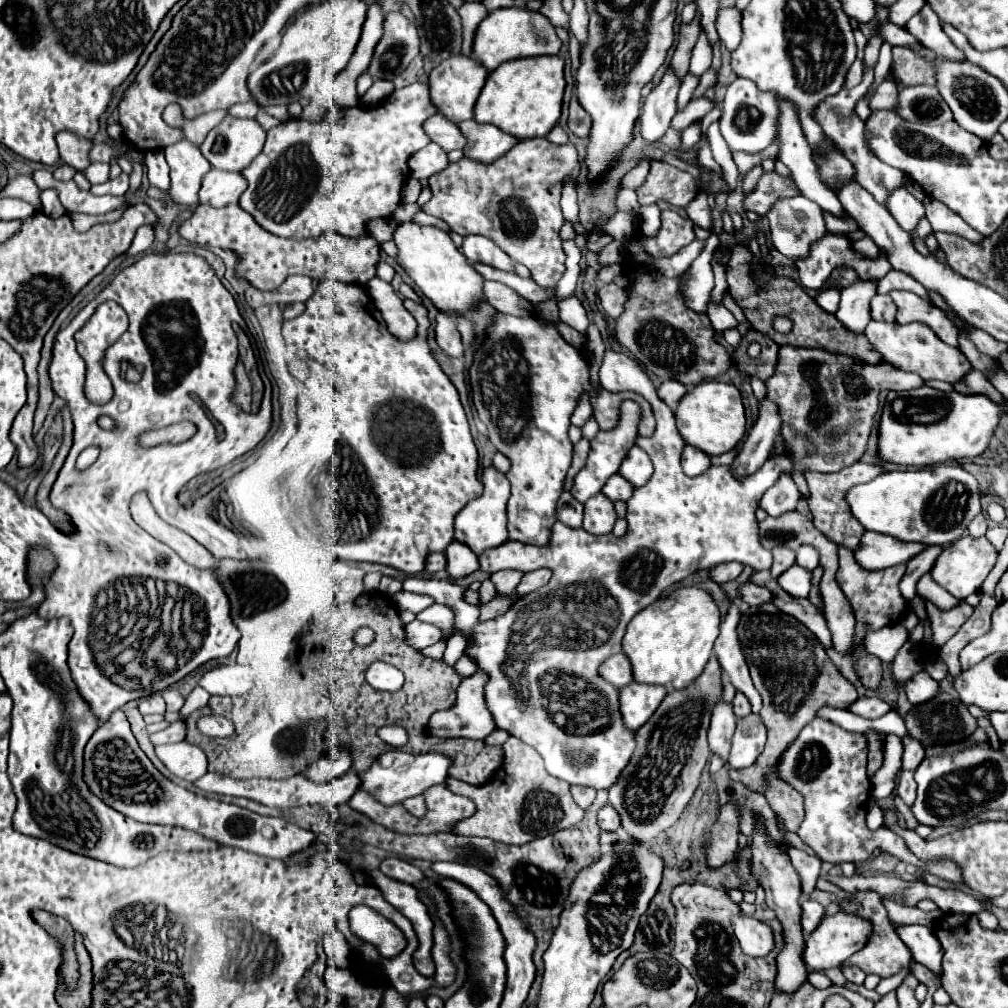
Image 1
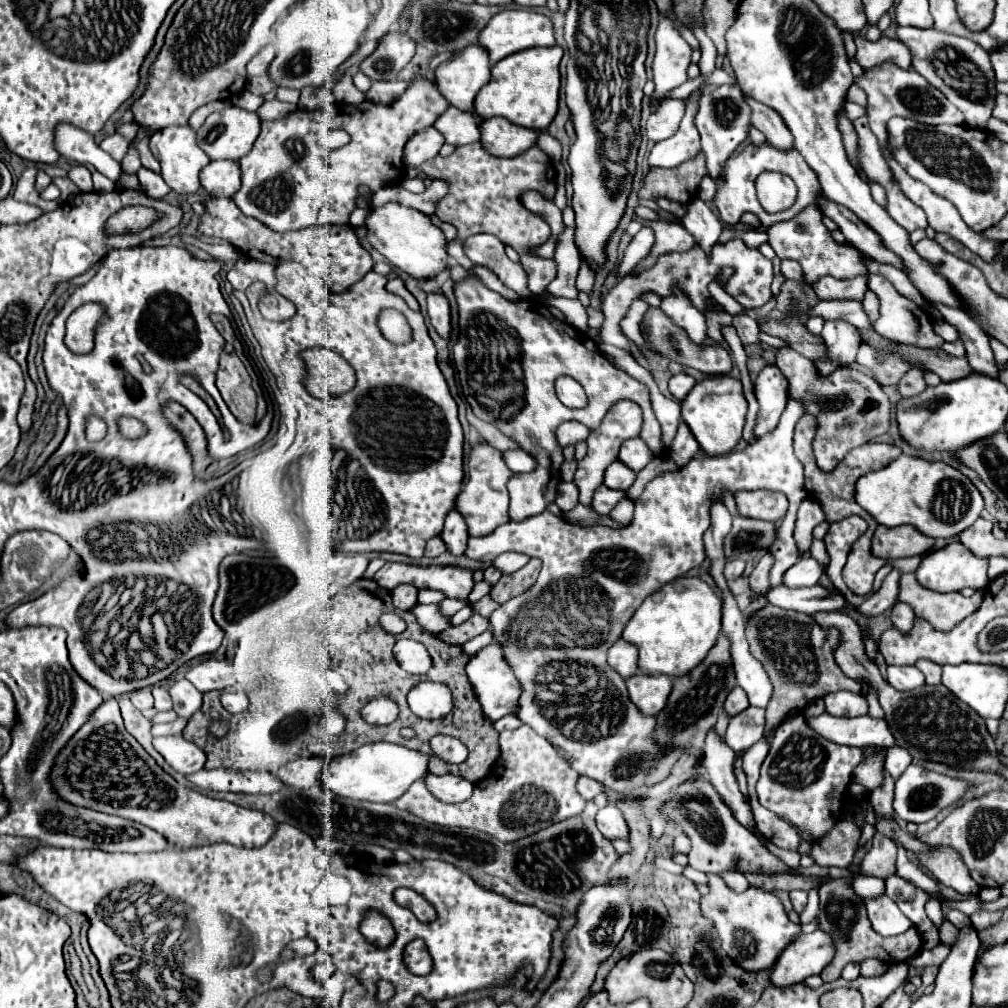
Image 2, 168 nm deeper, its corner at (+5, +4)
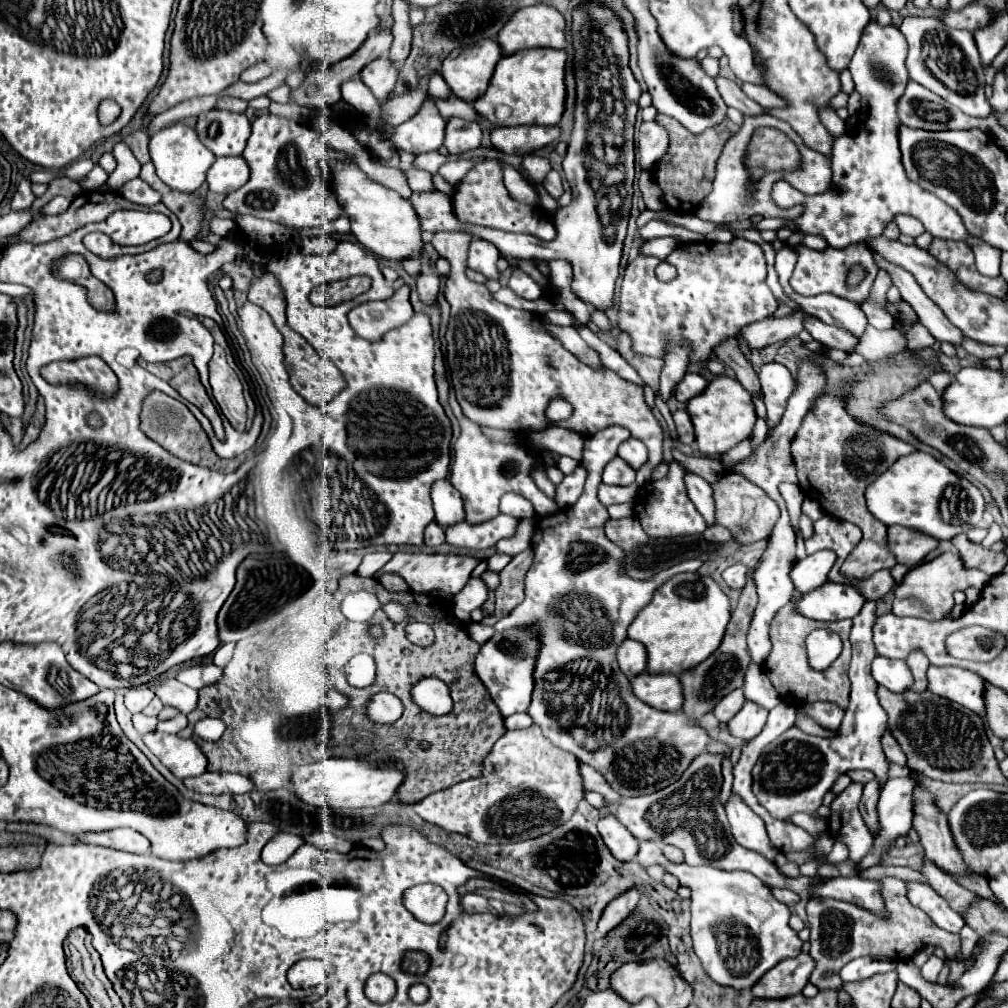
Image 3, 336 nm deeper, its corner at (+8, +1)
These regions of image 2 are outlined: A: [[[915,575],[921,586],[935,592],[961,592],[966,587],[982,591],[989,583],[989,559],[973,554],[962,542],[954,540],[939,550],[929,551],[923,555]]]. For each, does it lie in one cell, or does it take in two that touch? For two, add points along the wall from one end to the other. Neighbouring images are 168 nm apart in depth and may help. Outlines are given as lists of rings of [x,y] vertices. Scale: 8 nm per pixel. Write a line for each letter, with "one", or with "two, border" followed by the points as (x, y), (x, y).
A: one

